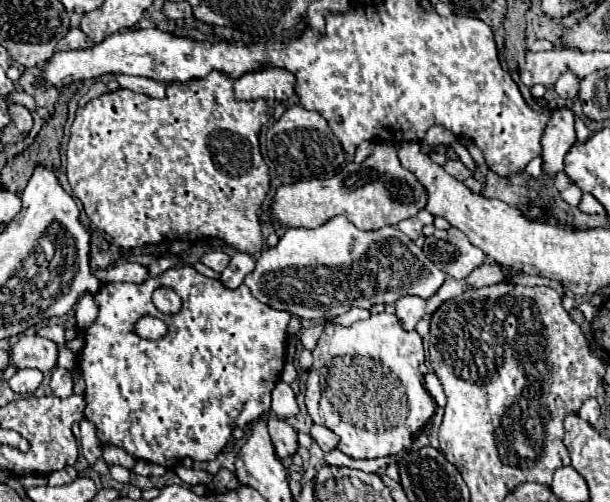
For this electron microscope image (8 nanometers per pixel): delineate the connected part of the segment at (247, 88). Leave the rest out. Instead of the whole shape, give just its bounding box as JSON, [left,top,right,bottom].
[235,69,295,101]

